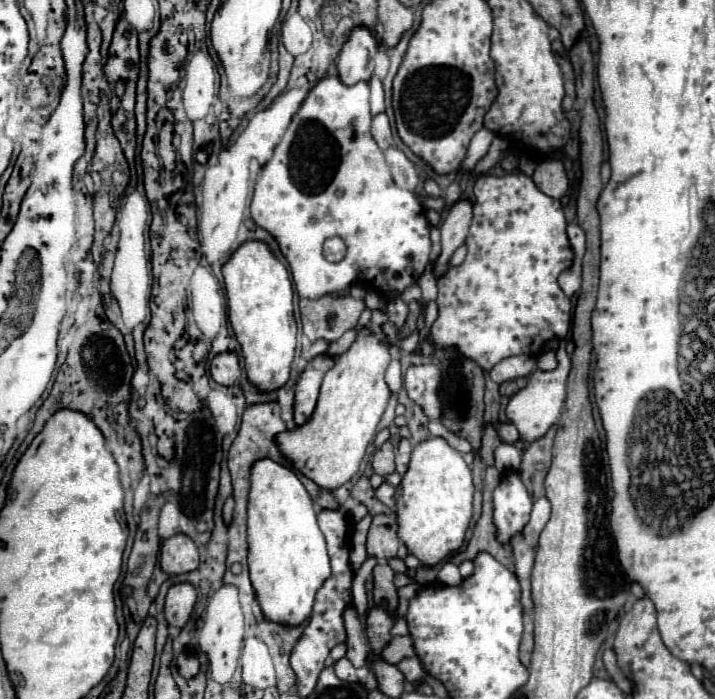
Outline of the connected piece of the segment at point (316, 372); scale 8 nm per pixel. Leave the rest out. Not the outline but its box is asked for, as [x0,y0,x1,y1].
[295,356,333,426]

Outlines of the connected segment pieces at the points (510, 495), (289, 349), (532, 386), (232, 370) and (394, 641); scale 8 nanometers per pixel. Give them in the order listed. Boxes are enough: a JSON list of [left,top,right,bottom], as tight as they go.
[[493,474,533,546],[221,240,297,390],[507,354,571,444],[209,352,241,386],[381,635,415,664]]

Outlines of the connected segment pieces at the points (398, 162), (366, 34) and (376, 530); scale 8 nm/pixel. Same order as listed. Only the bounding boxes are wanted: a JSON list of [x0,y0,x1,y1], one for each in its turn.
[[385,146,419,190],[337,26,379,86],[367,514,399,562]]

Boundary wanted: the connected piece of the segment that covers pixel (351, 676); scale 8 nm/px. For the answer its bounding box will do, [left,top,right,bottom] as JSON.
[335,658,359,682]

